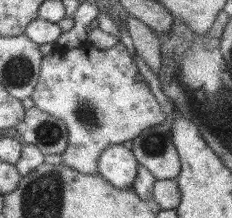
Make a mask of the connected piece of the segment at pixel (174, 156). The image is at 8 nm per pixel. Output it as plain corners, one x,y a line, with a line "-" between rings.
170,121
156,124
133,139
131,151
136,160
145,166
155,179
176,179
181,162
171,139

